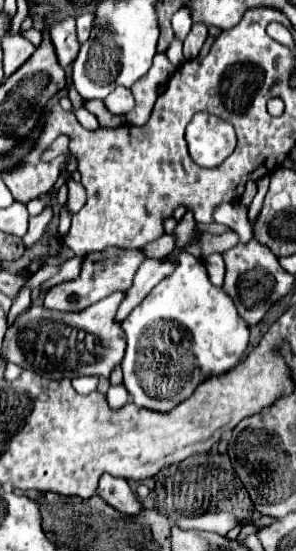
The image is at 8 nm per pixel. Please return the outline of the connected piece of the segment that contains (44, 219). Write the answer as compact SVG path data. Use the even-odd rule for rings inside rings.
M46 207L39 215L30 216L28 231L26 235L22 237L23 243L25 244L25 242L40 240L40 238L44 234L46 226L52 220L53 215L54 213L52 207Z

